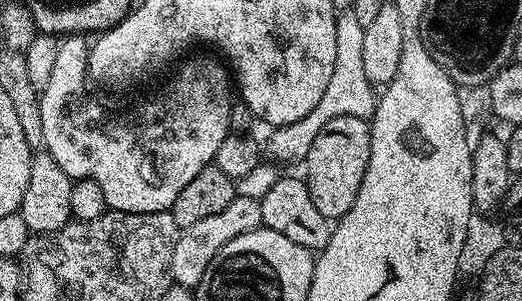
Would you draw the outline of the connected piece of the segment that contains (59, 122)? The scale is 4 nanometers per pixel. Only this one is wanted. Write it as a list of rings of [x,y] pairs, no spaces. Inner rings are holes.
[[[66,36],[60,41],[59,51],[55,58],[55,66],[51,69],[51,79],[47,81],[45,91],[40,93],[43,138],[45,139],[44,151],[49,152],[51,158],[55,158],[55,162],[59,162],[59,166],[63,166],[65,173],[72,176],[74,180],[96,182],[103,189],[103,198],[107,198],[109,208],[114,212],[170,211],[175,198],[179,198],[179,190],[183,190],[183,186],[187,186],[187,182],[191,182],[191,178],[195,178],[195,174],[199,174],[199,170],[203,170],[213,163],[215,150],[219,150],[223,138],[227,138],[231,134],[229,130],[229,106],[231,103],[229,88],[231,92],[231,76],[227,71],[226,65],[220,59],[217,59],[218,61],[208,60],[205,56],[199,57],[198,60],[189,60],[174,74],[173,81],[158,96],[153,96],[150,100],[143,101],[138,108],[133,108],[130,112],[123,113],[122,116],[108,116],[105,113],[104,106],[95,97],[89,96],[90,85],[87,83],[89,80],[89,50],[90,45],[84,36]]]

